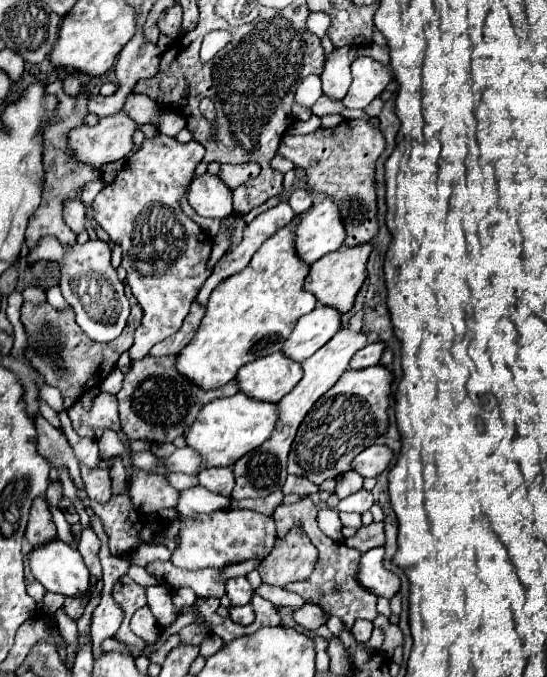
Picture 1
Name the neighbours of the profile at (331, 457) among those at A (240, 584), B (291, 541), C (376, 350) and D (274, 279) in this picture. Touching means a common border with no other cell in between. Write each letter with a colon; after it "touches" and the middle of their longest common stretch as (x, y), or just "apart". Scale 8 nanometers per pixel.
A: apart
B: apart
C: touches (365, 367)
D: apart

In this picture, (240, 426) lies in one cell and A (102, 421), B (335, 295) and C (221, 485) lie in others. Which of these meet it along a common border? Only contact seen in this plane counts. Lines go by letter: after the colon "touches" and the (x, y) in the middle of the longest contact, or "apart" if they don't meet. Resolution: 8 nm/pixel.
A: apart
B: apart
C: touches (217, 466)

